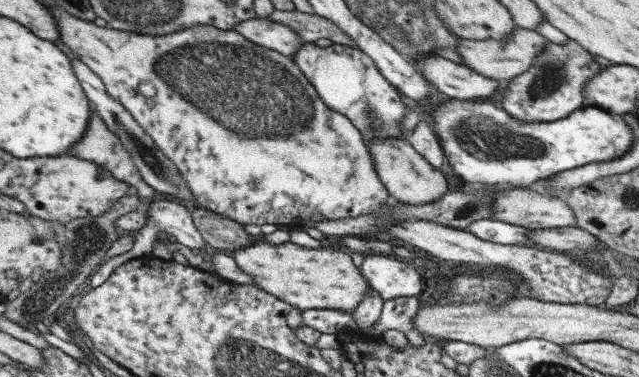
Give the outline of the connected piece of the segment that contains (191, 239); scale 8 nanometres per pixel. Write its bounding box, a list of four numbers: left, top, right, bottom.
[87,195,210,288]

